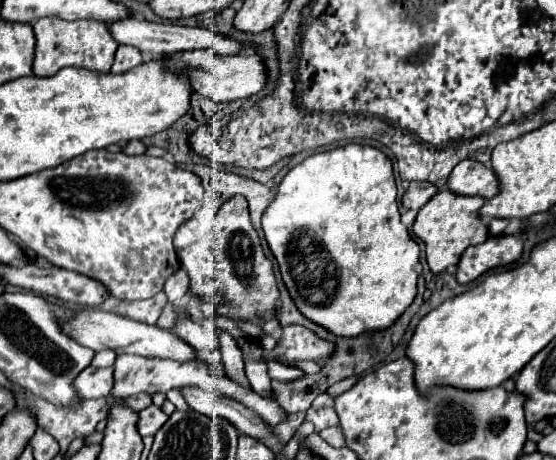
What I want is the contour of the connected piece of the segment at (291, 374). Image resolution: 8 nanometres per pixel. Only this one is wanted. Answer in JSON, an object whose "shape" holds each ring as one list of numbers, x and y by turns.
{"shape":[[271,361,271,363,269,363,269,377,271,377,273,381,291,383,291,381,297,381,297,379,305,377,305,373,303,373,301,369,297,369,297,367,289,367,289,365]]}

